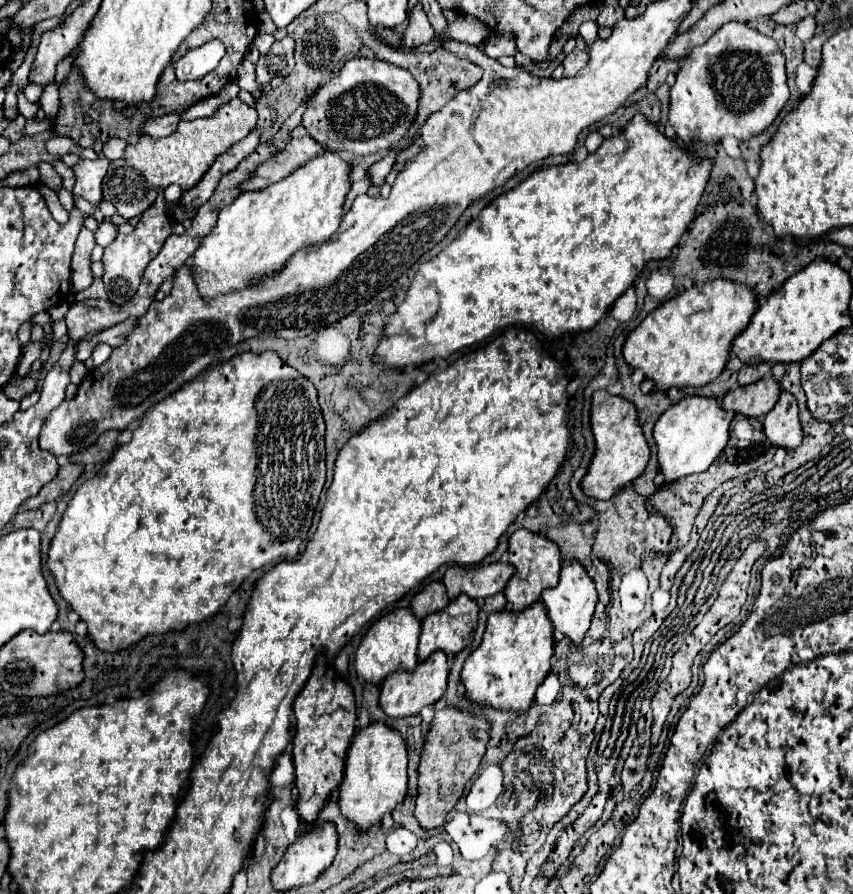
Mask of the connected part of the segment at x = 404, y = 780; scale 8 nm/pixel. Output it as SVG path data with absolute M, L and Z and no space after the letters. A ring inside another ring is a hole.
M374 722L360 730L350 748L346 760L346 774L340 784L340 812L352 822L360 832L370 830L380 824L386 814L390 814L406 796L408 788L408 754L406 742L400 732L388 728L382 722Z

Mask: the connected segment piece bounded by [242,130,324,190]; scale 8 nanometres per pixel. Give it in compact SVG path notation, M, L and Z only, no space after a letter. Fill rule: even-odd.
M296 130L290 142L282 152L272 156L266 164L258 166L254 176L242 184L242 190L262 190L268 188L270 184L280 182L282 178L290 176L296 168L312 160L314 156L322 154L324 148L316 144L310 136L306 136L304 130Z

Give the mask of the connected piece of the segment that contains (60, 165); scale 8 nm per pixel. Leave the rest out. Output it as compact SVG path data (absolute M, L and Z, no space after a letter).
M62 160L52 162L52 166L54 166L54 168L56 168L56 172L60 174L64 188L66 188L66 190L72 190L72 186L74 186L74 170L72 170L70 166L66 166Z

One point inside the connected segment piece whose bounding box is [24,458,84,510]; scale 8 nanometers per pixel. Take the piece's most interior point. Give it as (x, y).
(68, 472)

